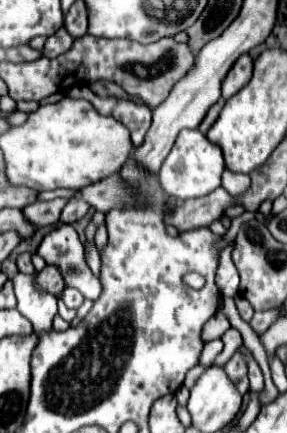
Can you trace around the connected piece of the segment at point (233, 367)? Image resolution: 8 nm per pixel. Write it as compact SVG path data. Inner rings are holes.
M234 354L228 362L226 362L226 374L228 378L234 382L236 390L244 396L248 390L250 390L250 384L248 384L248 370L246 370L246 362L242 358L242 354Z

